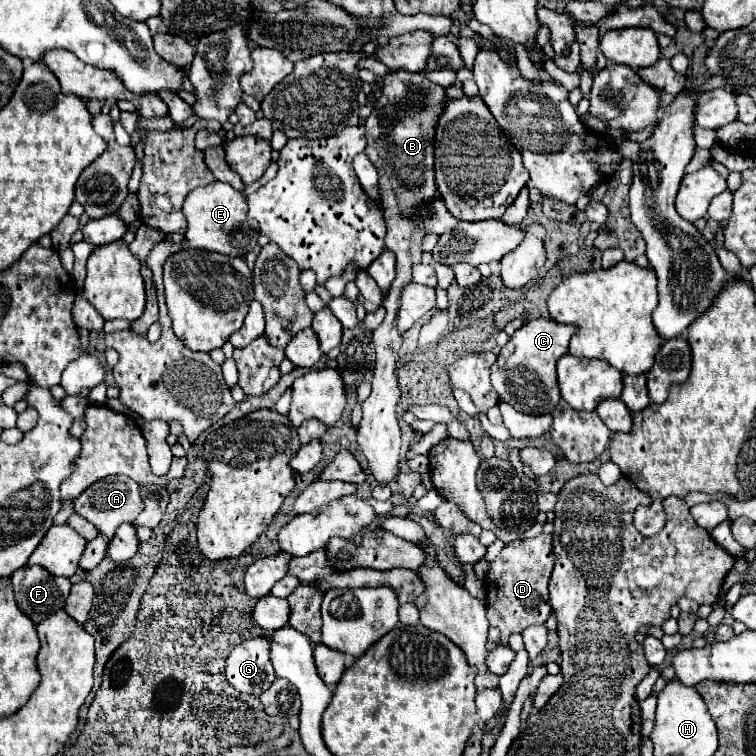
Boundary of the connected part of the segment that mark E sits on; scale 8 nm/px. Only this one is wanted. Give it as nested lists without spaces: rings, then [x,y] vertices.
[[[213,181],[207,187],[193,189],[183,203],[183,215],[189,223],[185,233],[189,247],[233,257],[245,257],[257,245],[259,223],[247,215],[247,201],[243,193],[233,189],[229,183]]]

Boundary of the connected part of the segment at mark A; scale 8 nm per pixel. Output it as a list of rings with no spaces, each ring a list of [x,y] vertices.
[[[111,475],[107,479],[95,481],[91,487],[87,487],[87,491],[83,491],[83,495],[79,495],[73,501],[73,505],[75,505],[75,513],[85,517],[89,523],[93,523],[107,539],[113,539],[115,529],[119,525],[133,523],[137,515],[143,511],[143,501],[139,497],[139,485],[125,475]]]

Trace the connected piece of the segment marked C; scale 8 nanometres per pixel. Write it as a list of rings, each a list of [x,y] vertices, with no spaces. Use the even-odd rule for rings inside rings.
[[[533,319],[517,329],[509,343],[501,349],[495,365],[491,367],[491,381],[497,395],[513,409],[527,415],[545,415],[559,403],[559,387],[555,365],[567,353],[569,341],[575,335],[575,325],[559,325],[553,319]]]

